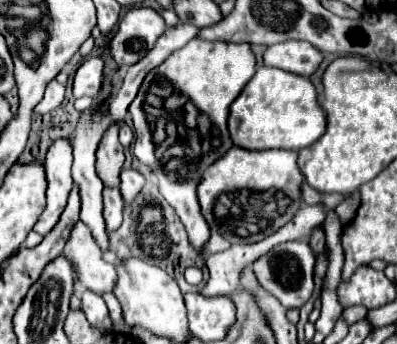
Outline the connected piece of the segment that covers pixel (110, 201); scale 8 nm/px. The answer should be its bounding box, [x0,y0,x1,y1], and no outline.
[103,188,123,232]

